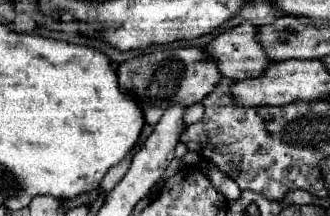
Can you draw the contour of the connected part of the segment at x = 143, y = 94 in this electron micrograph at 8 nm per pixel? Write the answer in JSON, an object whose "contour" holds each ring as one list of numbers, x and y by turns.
{"contour":[[190,47,190,49,158,49,140,57,134,57,116,69,118,83,124,93,134,95,138,101,142,115,144,115,144,129,140,133,140,141,134,145,130,155,138,151,138,145,146,141,154,123,162,117,162,113,170,107,180,103,182,107,190,107,192,103,200,103,220,81,220,71,214,61,206,61,204,51]]}

